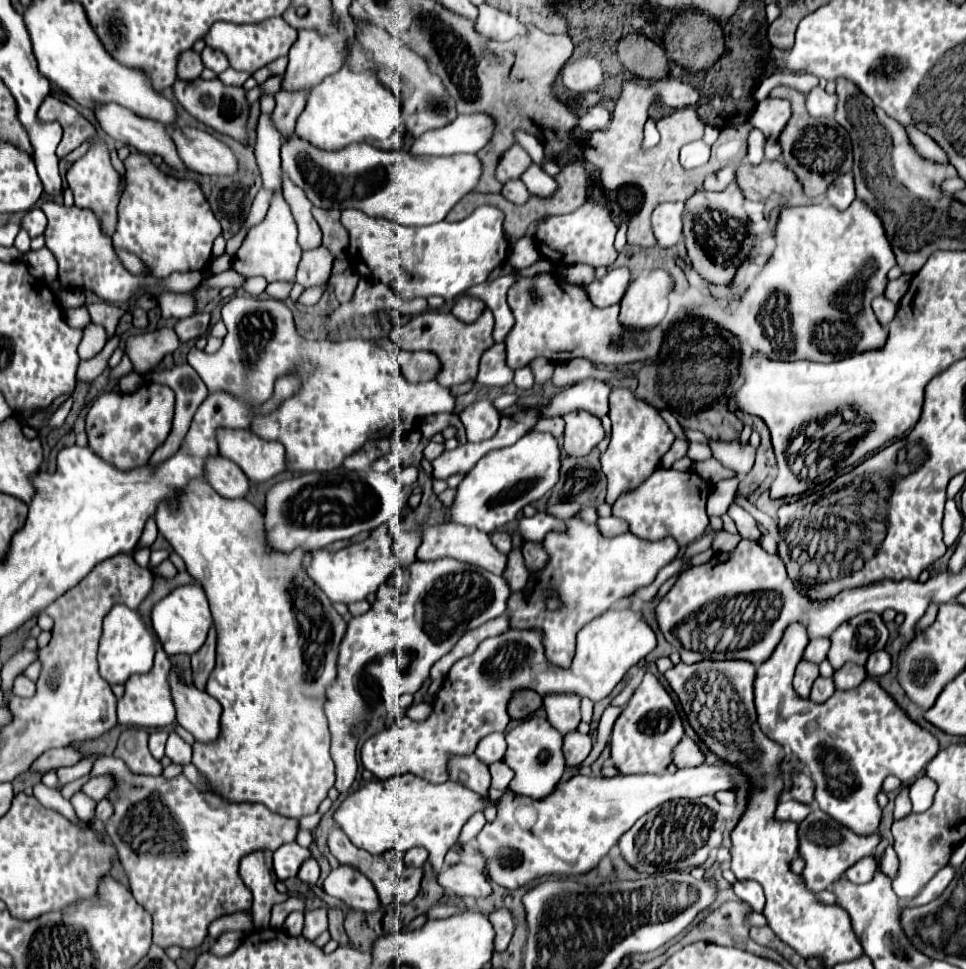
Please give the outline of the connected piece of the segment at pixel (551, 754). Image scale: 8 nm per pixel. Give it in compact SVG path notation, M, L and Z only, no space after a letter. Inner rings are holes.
M530 716L526 720L520 720L518 726L506 732L506 742L508 742L508 748L504 754L504 762L516 774L508 788L514 790L516 794L536 798L536 800L548 796L566 770L566 764L562 758L562 734L548 722L548 718Z

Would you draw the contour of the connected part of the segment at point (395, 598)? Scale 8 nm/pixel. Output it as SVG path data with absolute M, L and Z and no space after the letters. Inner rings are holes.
M440 558L430 562L412 562L408 566L398 568L376 592L376 602L372 608L356 616L348 622L346 634L338 648L338 664L336 664L336 678L326 688L326 702L324 712L330 722L332 734L332 760L336 764L336 788L344 794L355 781L358 763L356 750L358 738L354 736L358 724L370 724L374 718L388 716L390 712L398 710L398 698L402 694L416 694L422 684L428 680L430 668L436 660L452 650L452 646L468 632L484 622L502 616L506 612L506 598L510 596L510 588L506 580L500 576L488 576L486 570L458 562L454 558Z

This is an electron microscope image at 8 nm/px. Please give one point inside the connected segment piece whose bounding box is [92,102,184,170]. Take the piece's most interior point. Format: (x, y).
(146, 135)

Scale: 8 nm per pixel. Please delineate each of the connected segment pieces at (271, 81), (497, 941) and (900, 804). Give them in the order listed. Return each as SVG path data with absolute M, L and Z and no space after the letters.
M272 76L272 78L268 78L268 80L260 86L260 96L276 94L276 92L280 90L280 82L282 82L282 76Z
M498 908L494 912L488 914L488 920L492 922L494 926L494 950L496 952L504 952L512 934L514 934L514 918L512 918L512 912L508 908Z
M902 788L896 796L896 806L894 806L894 820L900 820L912 812L912 804L908 798L908 788Z

